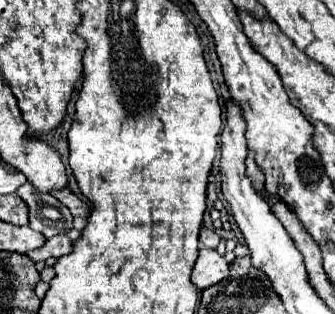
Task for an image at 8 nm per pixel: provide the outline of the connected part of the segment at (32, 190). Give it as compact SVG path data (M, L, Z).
M24 182L16 194L26 202L30 212L28 226L46 238L52 238L56 234L64 234L72 228L72 214L70 210L58 202L52 194L44 194L36 190L36 186L30 186L30 182Z

